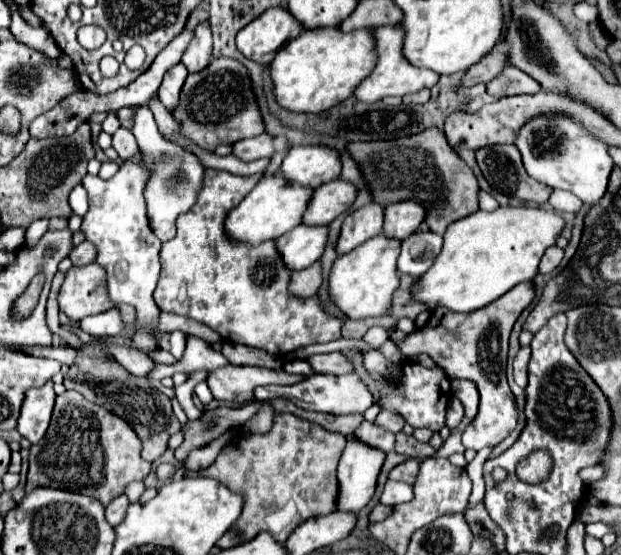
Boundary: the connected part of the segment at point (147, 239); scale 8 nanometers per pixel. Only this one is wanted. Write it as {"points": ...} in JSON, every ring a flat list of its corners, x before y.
{"points":[[140,153,134,155,132,159,124,161,120,171,108,181,94,177,94,175,86,175,82,179,82,185,88,191,90,209,82,219,80,231,84,233,86,241,90,241,96,247,96,263,102,265,108,273,108,295,110,295,114,307,104,313,98,313,94,317,82,319,80,327,90,335,104,335,104,337,120,335,126,329,126,325,124,325,124,321,120,317,120,309,116,305,126,303,136,309,134,331,140,331,140,329,148,331,162,349,170,351,176,359,180,359,184,353,184,347,186,347,186,335,178,333,178,331,170,331,170,333,158,331,160,311,154,303,152,293,154,293,158,277,160,277,158,253,160,253,162,241,158,241,158,237,154,235,154,231,148,225,146,203,144,203,144,195,142,195,148,173,138,163,140,163]]}

